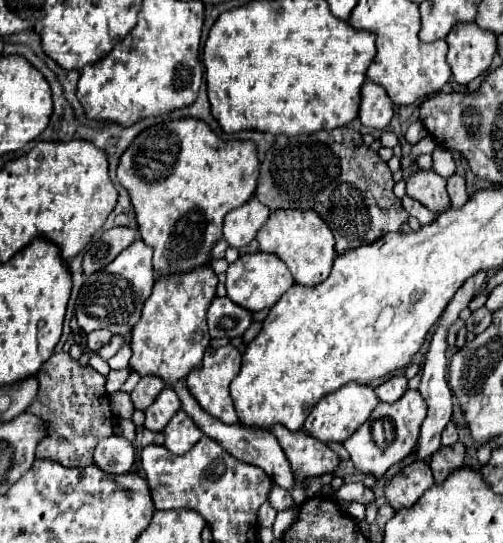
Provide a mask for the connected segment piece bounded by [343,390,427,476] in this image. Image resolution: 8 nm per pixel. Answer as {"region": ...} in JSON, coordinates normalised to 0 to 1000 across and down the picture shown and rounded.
{"region":[[[809,718],[789,740],[781,744],[753,744],[742,762],[746,770],[734,770],[714,785],[714,792],[682,818],[706,855],[718,869],[761,877],[777,858],[793,855],[801,843],[809,843],[833,807],[833,788],[849,766],[849,744],[837,733],[833,718]]]}

